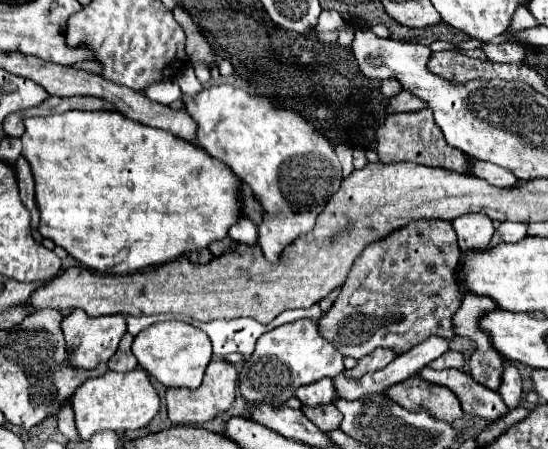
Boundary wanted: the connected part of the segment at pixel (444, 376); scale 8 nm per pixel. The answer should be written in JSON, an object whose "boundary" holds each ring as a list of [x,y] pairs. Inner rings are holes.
{"boundary":[[[423,367],[421,377],[429,383],[451,389],[459,397],[465,413],[481,417],[489,425],[497,423],[499,419],[503,419],[509,413],[507,405],[503,403],[503,399],[497,391],[491,391],[491,389],[483,387],[481,383],[475,383],[475,379],[471,379],[471,375],[467,375],[459,369],[435,371],[435,369]]]}

